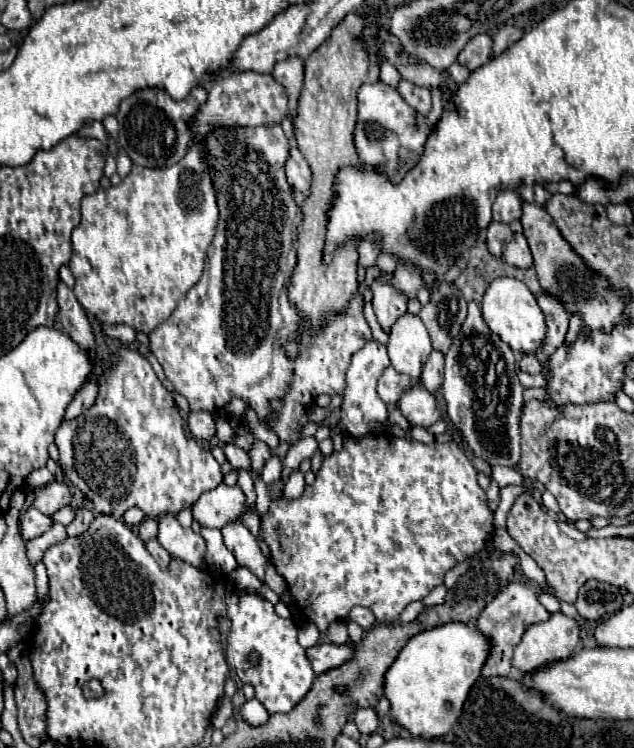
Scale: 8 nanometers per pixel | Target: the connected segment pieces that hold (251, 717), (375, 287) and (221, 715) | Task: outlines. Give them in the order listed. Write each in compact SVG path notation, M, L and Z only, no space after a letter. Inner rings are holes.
M256 698L248 700L248 702L240 708L240 714L242 714L242 718L244 718L248 724L252 724L252 726L264 724L264 722L270 718L268 710L266 710L266 708L262 706L262 702L258 702Z
M374 280L370 288L374 294L372 306L374 306L374 312L378 316L378 322L386 332L390 332L392 324L406 312L408 298L404 296L404 292L400 288L396 288L388 280L386 282Z
M223 696L212 719L212 725L221 729L228 719L234 719L234 706L232 699Z

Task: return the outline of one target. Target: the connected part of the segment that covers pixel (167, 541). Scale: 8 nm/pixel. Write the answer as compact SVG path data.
M164 514L158 518L160 530L158 530L158 542L180 560L200 568L204 566L204 554L206 554L206 542L202 534L194 532L192 528L180 526L178 518L174 514Z

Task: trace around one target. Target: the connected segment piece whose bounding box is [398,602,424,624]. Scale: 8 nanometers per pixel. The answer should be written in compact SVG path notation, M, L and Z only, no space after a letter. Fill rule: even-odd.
M412 602L412 604L408 604L408 606L404 608L404 612L400 614L398 624L408 624L408 620L416 620L416 616L418 616L422 610L424 610L422 602Z

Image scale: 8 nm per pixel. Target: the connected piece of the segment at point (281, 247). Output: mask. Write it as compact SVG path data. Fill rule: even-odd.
M280 124L254 126L254 128L248 128L248 126L232 126L232 128L220 126L220 128L212 128L202 138L202 150L204 150L206 166L212 172L212 184L216 188L216 200L218 200L218 210L220 210L218 228L216 228L216 234L212 238L210 248L208 248L208 256L206 256L202 278L198 280L198 284L194 284L188 290L186 298L180 300L180 304L176 306L176 310L172 312L172 316L150 334L150 350L158 358L158 362L160 362L162 370L164 370L166 378L172 382L174 392L182 394L190 402L190 410L192 412L220 410L226 404L230 404L230 400L244 398L246 404L258 414L258 420L268 420L268 428L272 432L276 432L276 436L280 438L280 442L292 446L292 444L296 444L300 440L300 432L302 432L300 418L302 418L302 414L316 402L316 398L320 394L332 394L334 396L334 394L342 394L344 392L344 388L346 388L346 370L348 370L348 364L350 364L352 354L356 350L360 350L372 338L370 326L366 324L364 314L362 314L364 300L362 300L362 294L356 294L350 300L350 304L348 304L348 308L344 312L334 312L332 316L324 318L324 324L322 326L316 326L316 328L308 328L308 324L302 318L302 314L298 312L298 308L288 300L288 280L292 280L292 268L296 268L296 228L300 226L300 206L294 202L292 186L288 184L288 178L286 178L286 172L284 172L284 160L288 160L288 138L284 136ZM290 340L296 340L300 344L296 356L288 356L288 352L286 352L286 344ZM272 400L280 400L282 402L280 404L280 410L276 414L274 414L272 404L270 404Z

